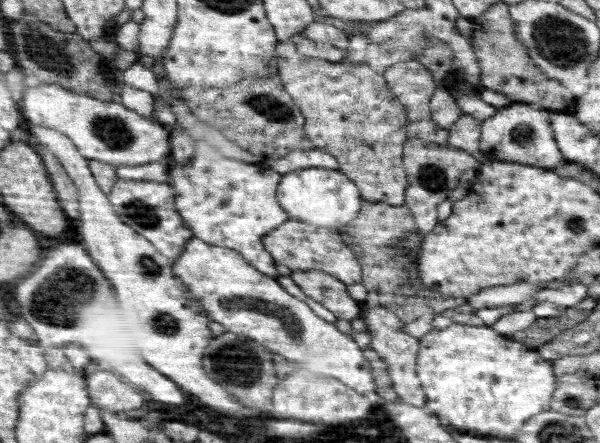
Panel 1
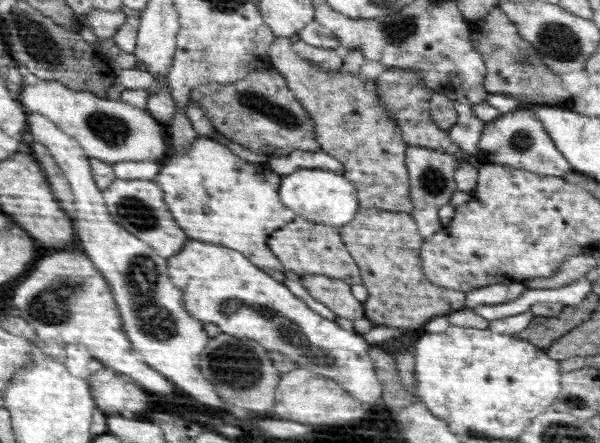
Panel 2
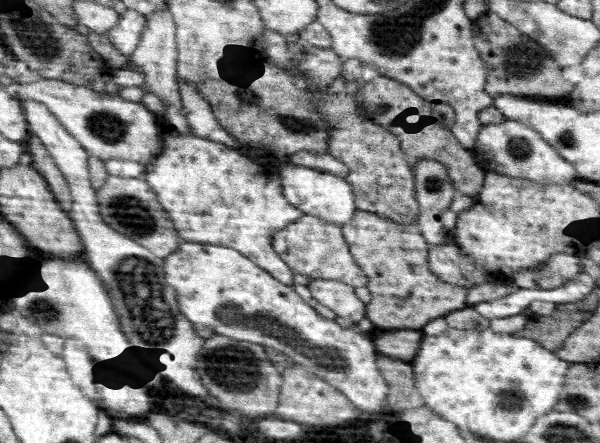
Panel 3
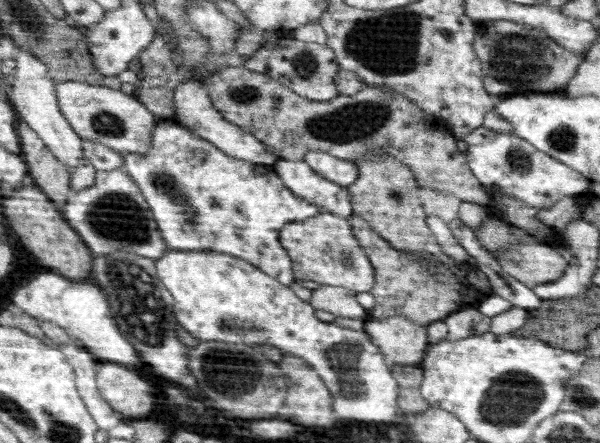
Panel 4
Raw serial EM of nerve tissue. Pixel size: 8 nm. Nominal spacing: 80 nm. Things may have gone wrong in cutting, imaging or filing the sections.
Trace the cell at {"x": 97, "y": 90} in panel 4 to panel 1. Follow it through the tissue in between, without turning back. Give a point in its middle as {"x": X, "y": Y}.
{"x": 108, "y": 132}

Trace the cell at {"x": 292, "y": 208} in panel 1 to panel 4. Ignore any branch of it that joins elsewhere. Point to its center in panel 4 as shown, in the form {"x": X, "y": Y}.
{"x": 332, "y": 197}

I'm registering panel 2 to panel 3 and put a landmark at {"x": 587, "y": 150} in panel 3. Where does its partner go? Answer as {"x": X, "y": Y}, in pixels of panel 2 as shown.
{"x": 587, "y": 150}

